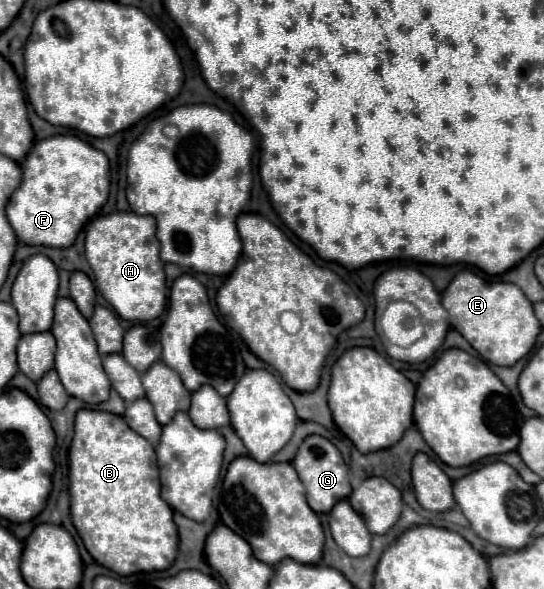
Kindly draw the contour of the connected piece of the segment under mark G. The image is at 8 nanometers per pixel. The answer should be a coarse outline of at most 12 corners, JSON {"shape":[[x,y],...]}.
{"shape":[[324,436],[292,464],[316,514],[350,496],[348,466]]}

